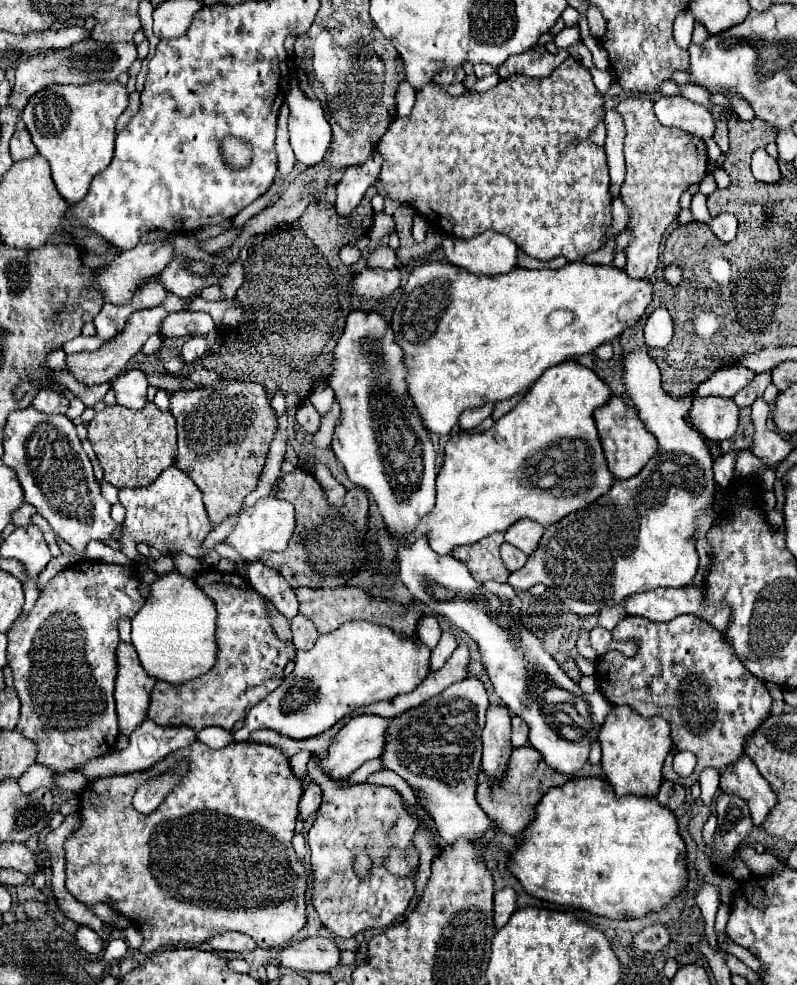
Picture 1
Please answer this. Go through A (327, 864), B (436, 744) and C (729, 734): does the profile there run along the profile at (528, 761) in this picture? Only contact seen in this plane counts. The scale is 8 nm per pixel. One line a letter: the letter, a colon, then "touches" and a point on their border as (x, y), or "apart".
A: apart
B: touches (482, 807)
C: apart

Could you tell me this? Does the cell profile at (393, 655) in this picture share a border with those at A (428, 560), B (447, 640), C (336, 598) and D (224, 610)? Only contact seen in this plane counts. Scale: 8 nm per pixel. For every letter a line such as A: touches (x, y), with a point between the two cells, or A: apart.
A: apart
B: touches (429, 660)
C: touches (371, 623)
D: touches (263, 698)

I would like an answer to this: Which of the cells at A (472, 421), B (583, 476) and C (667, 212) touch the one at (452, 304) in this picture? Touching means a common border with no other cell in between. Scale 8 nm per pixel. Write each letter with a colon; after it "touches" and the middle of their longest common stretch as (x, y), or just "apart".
A: touches (474, 407)
B: touches (545, 370)
C: touches (635, 278)

